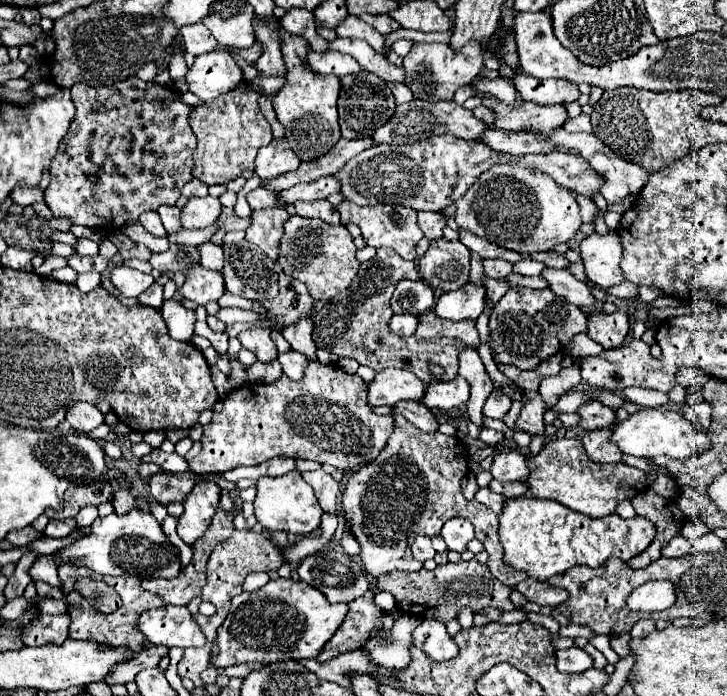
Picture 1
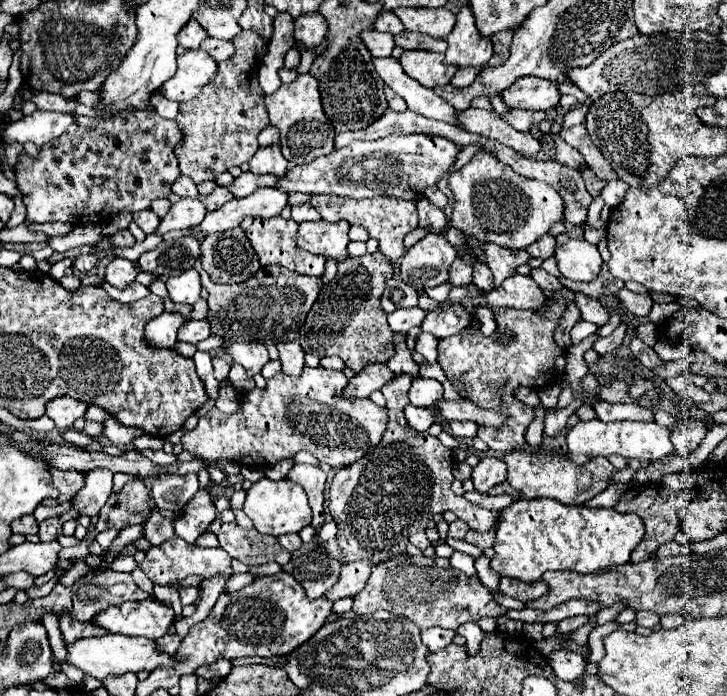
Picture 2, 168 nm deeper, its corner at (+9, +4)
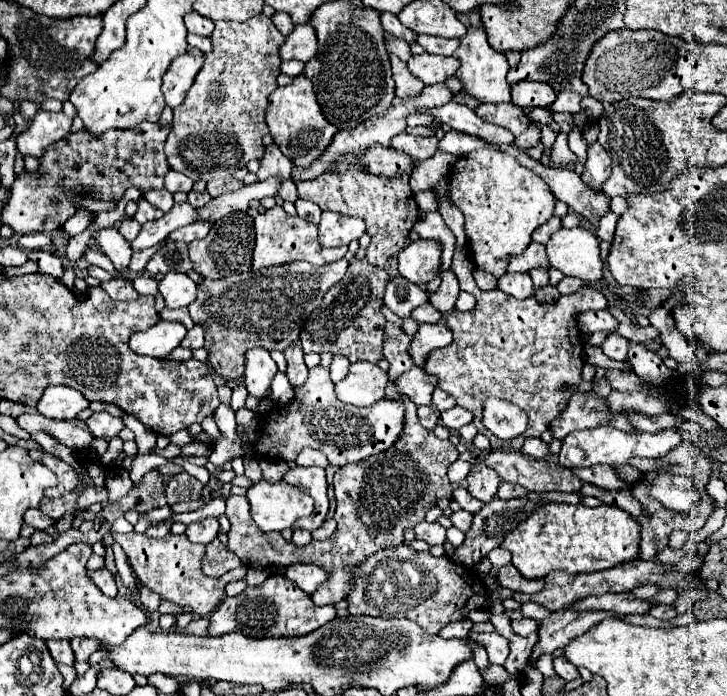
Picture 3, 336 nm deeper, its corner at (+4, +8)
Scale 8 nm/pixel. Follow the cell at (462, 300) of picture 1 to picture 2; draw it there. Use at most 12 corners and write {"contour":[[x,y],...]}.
{"contour":[[459,303],[427,313],[421,331],[445,339],[469,325]]}

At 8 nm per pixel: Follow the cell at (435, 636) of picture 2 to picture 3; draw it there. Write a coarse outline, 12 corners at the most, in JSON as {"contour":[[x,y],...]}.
{"contour":[[470,619],[440,629],[442,639],[464,639],[472,629]]}

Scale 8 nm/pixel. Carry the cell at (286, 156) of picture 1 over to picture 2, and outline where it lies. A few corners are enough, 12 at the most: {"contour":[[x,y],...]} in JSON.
{"contour":[[279,145],[259,147],[249,171],[285,175],[289,161]]}

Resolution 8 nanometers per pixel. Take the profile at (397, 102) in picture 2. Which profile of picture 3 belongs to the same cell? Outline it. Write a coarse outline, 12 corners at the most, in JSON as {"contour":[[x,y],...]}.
{"contour":[[390,55],[396,95],[412,97],[424,83],[404,61]]}

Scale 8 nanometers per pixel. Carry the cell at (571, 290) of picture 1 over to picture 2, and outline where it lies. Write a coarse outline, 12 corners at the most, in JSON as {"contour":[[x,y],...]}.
{"contour":[[577,293],[581,319],[607,325],[611,313],[597,299]]}

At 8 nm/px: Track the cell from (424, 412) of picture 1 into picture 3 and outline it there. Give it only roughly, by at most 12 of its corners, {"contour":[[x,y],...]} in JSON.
{"contour":[[432,405],[418,407],[418,419],[428,431],[438,423]]}

